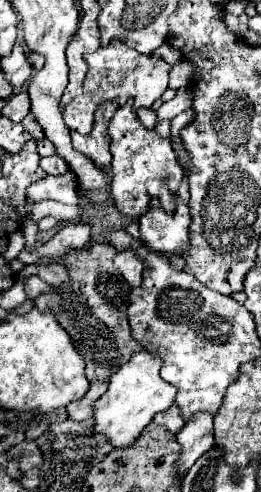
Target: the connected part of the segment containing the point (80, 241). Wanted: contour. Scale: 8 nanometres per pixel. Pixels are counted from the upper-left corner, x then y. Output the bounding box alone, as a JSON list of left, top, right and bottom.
[18,223,90,265]

